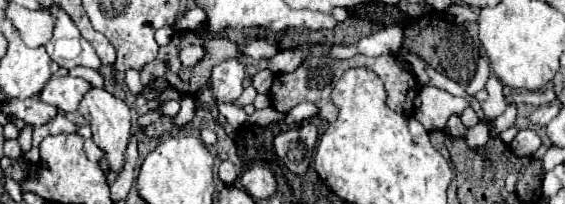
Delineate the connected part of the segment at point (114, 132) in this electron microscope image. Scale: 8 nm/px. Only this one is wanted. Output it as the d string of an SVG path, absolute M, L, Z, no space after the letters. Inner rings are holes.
M92 89L80 101L80 109L78 111L82 113L82 117L92 127L92 141L104 151L102 167L106 171L122 173L124 163L126 163L126 147L128 147L130 137L132 137L132 131L130 131L130 109L128 109L128 105L122 99L116 99L106 89Z

